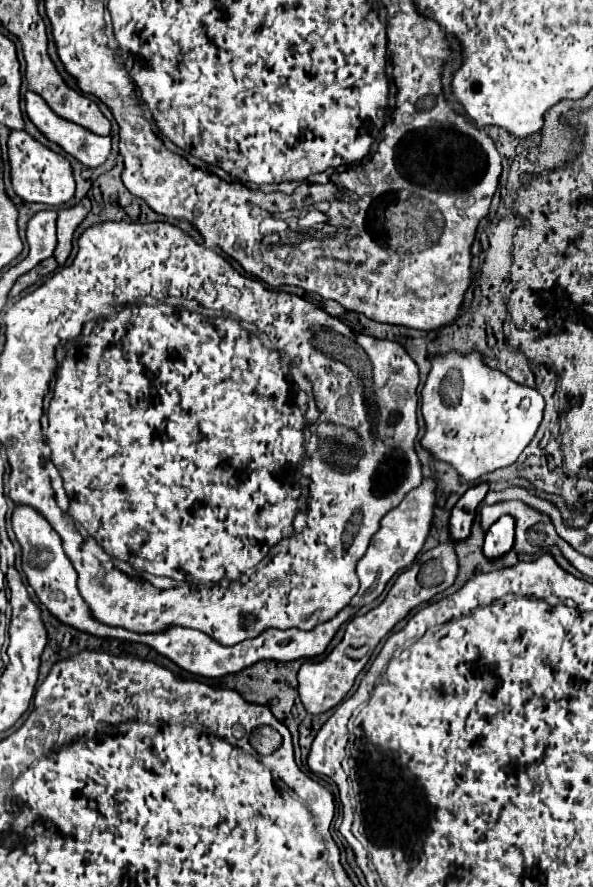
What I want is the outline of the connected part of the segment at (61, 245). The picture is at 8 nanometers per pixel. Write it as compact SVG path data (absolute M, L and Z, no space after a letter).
M83 198L77 206L65 208L65 210L59 212L59 218L57 218L57 248L55 248L55 258L57 258L59 266L63 266L65 260L69 258L69 254L73 250L73 234L89 212L91 212L91 200L89 198Z

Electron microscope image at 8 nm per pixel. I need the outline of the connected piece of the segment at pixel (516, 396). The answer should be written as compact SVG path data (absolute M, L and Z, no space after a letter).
M481 352L431 356L431 372L421 390L421 400L427 426L421 438L423 448L453 464L467 482L511 466L537 434L545 410L545 400L535 388L517 384L501 370L489 368Z

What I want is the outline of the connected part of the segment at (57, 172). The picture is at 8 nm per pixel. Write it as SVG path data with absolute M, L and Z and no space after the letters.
M13 130L7 140L7 152L9 152L9 164L11 164L11 178L15 192L27 200L27 202L43 202L49 206L61 206L67 204L75 194L75 178L71 162L47 146L43 146L39 140L29 136L25 130Z

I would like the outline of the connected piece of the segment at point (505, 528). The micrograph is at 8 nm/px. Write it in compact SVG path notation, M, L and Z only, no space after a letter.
M501 516L485 534L483 552L487 558L497 558L507 554L513 548L515 540L515 524L511 516Z

